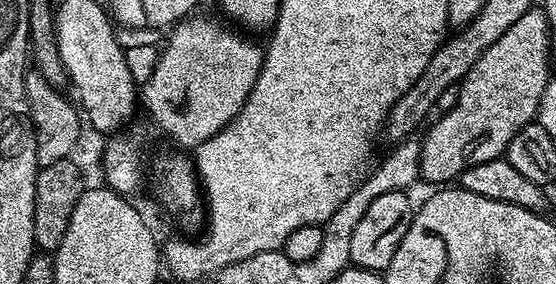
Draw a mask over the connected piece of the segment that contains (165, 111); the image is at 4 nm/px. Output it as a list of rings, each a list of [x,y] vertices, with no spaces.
[[[209,16],[186,18],[168,33],[169,41],[164,41],[165,53],[157,60],[153,73],[149,76],[145,88],[140,89],[139,104],[142,109],[153,115],[153,124],[165,136],[174,140],[176,147],[181,150],[195,150],[207,138],[219,134],[223,126],[227,126],[243,110],[243,102],[251,94],[255,86],[255,78],[259,78],[261,69],[262,45],[248,40],[240,31],[232,32],[228,23],[220,24]]]

